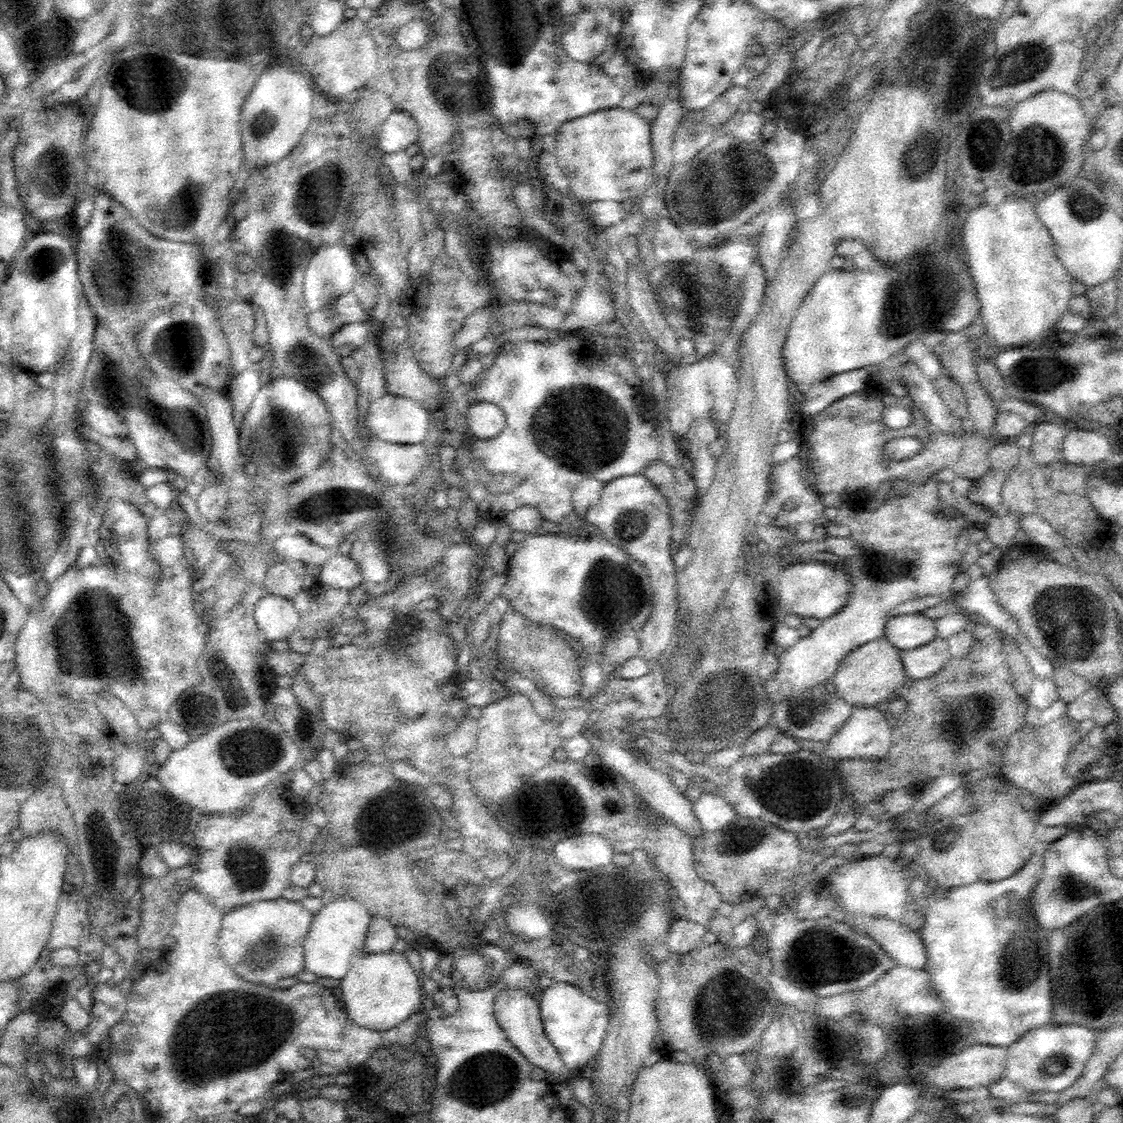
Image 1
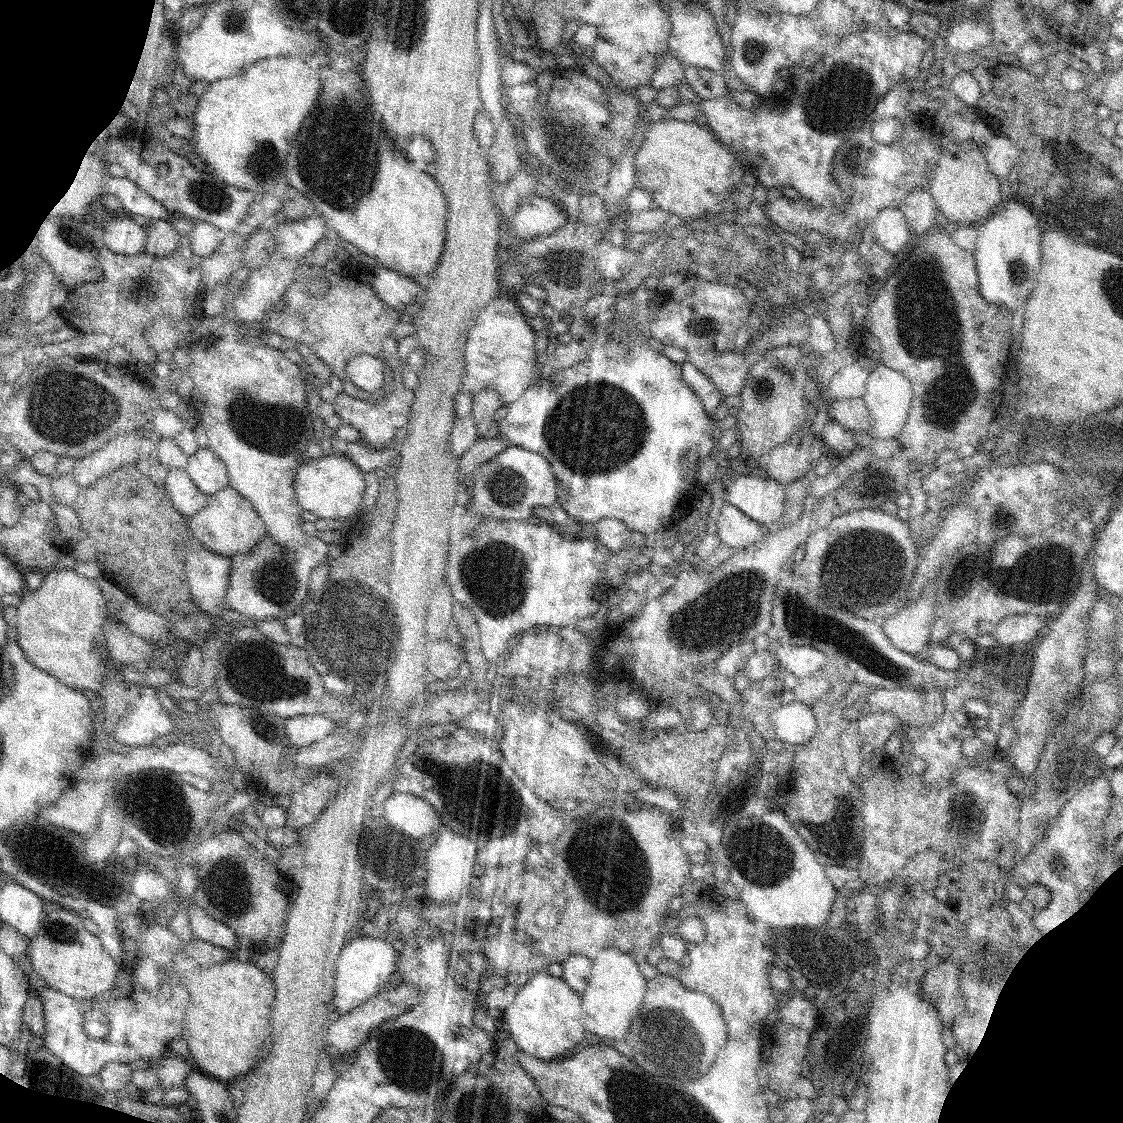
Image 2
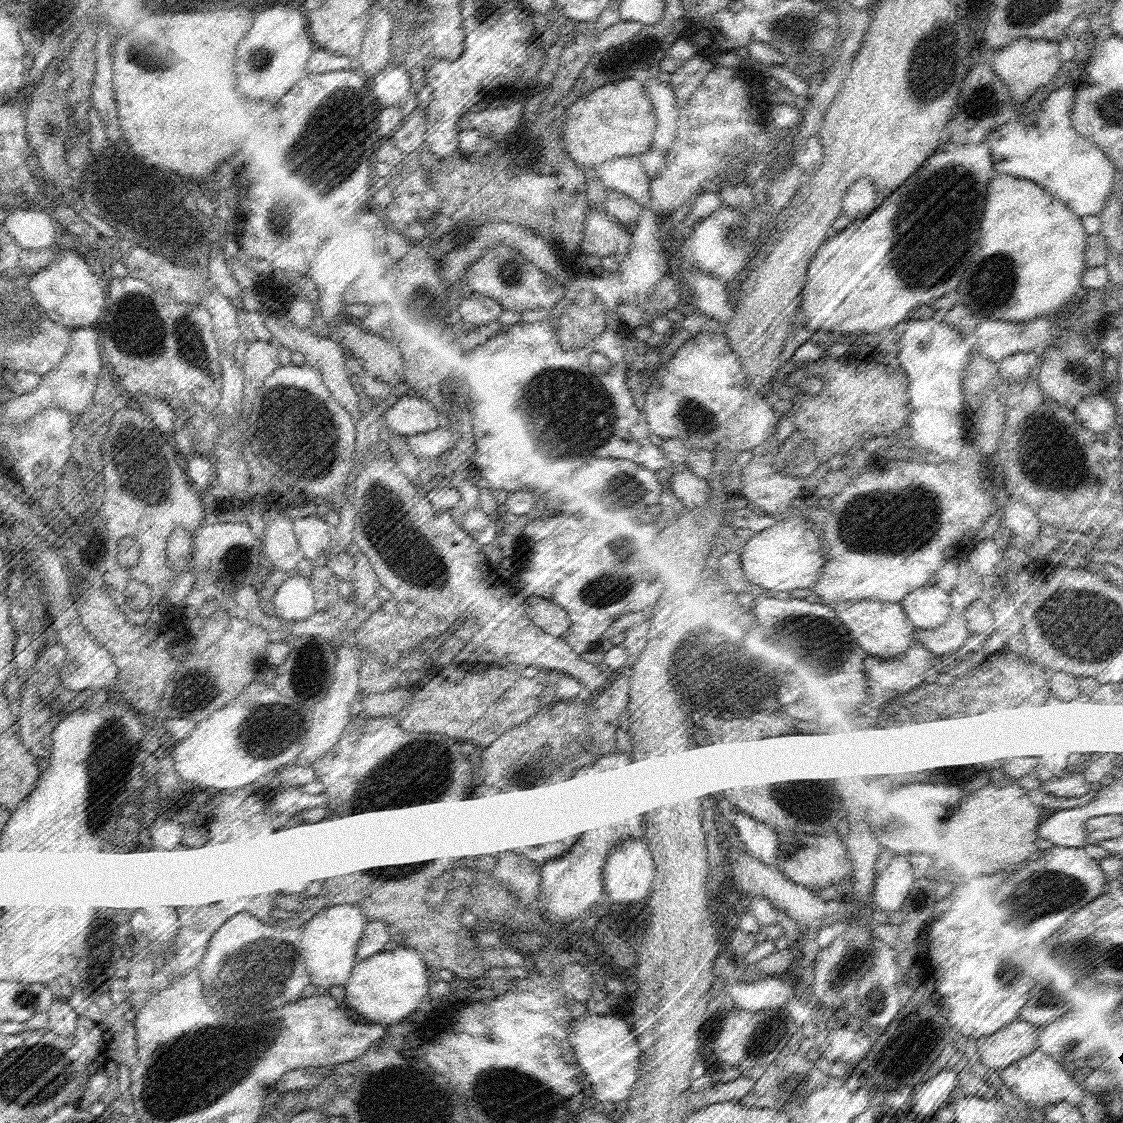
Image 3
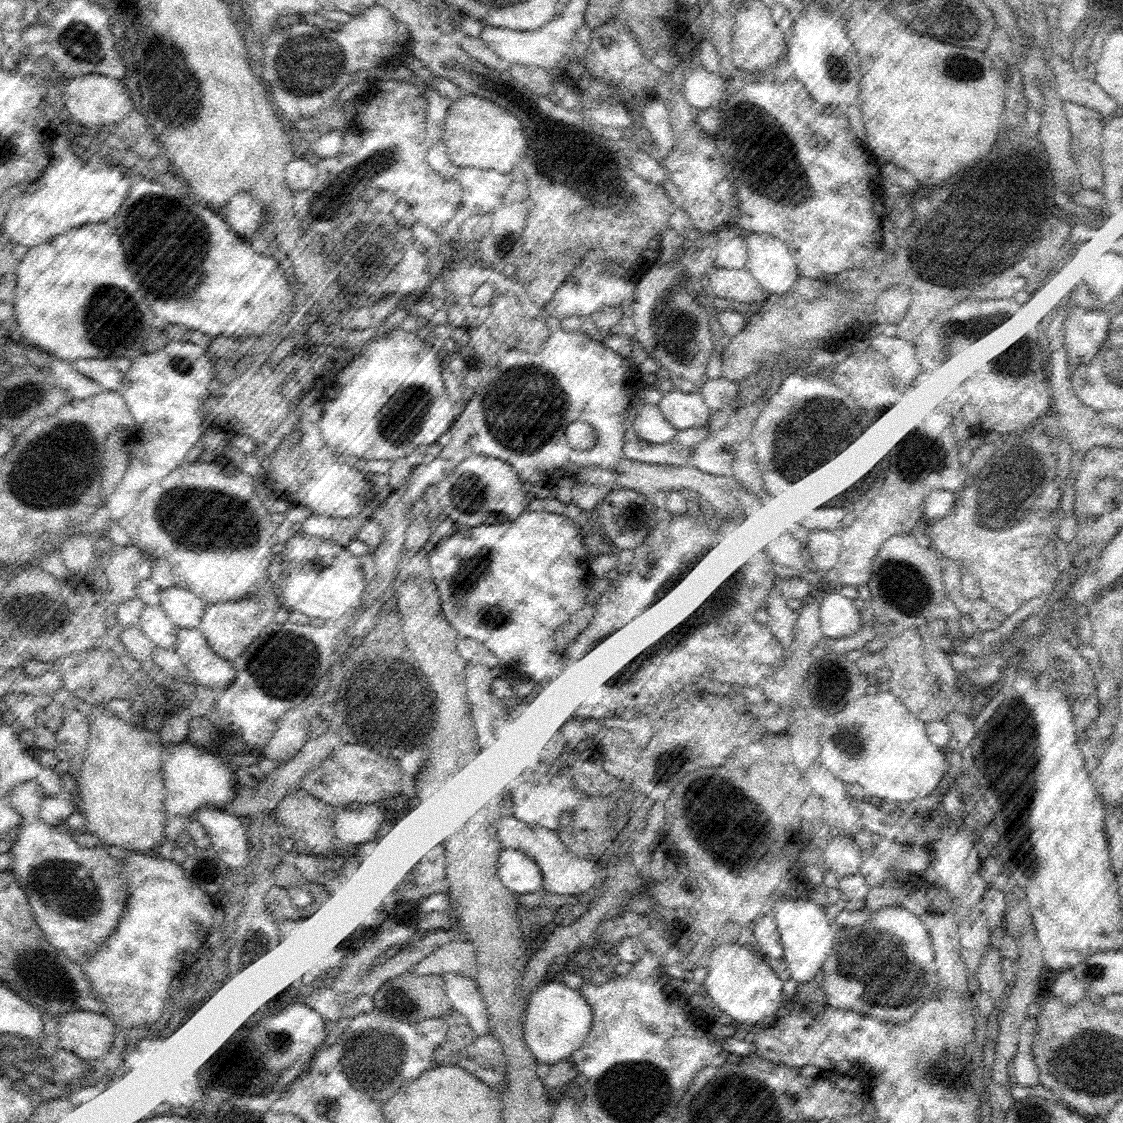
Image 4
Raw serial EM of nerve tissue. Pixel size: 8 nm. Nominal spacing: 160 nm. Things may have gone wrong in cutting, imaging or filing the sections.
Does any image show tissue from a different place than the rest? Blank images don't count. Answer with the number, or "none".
none

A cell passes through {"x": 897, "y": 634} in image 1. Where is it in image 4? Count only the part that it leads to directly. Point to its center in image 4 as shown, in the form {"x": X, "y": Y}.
{"x": 183, "y": 609}

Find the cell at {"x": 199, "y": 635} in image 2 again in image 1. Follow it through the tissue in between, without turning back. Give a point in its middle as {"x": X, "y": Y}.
{"x": 961, "y": 720}

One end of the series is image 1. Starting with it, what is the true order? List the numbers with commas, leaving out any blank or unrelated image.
1, 2, 3, 4

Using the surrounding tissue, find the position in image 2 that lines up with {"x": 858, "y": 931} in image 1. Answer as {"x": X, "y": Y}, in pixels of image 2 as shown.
{"x": 138, "y": 775}

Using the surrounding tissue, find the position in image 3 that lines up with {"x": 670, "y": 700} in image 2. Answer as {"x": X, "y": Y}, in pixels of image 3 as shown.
{"x": 413, "y": 624}

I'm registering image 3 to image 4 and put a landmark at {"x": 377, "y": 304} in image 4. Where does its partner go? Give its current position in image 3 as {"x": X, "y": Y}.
{"x": 727, "y": 299}

